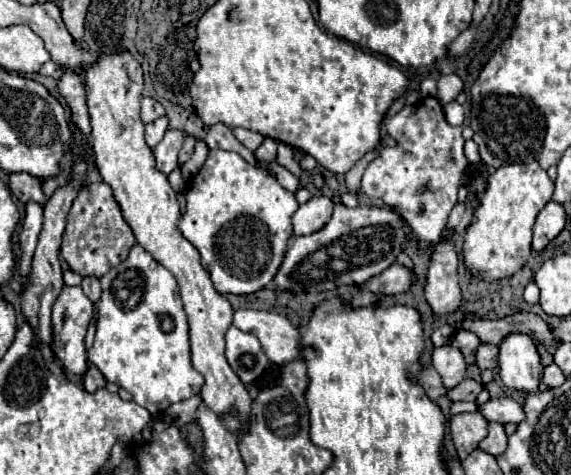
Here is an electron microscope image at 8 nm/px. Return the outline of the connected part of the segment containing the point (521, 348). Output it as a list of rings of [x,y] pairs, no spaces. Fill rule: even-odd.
[[[511,332],[499,344],[499,376],[507,388],[533,392],[539,388],[543,366],[535,342],[523,332]]]

